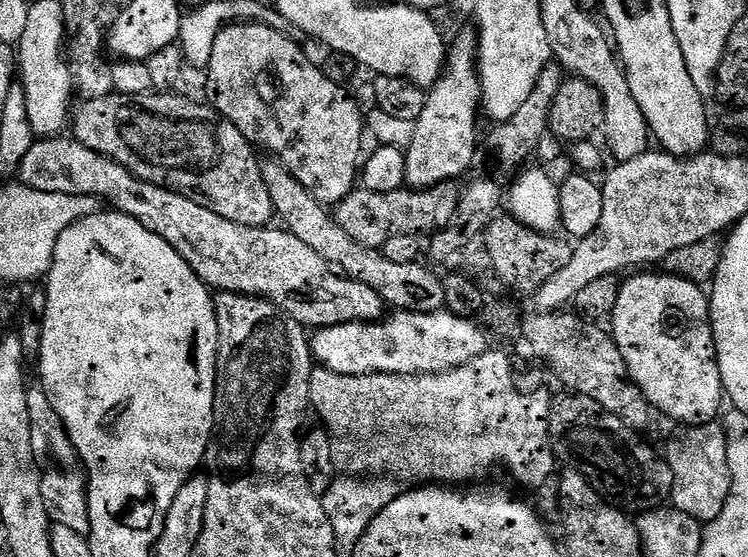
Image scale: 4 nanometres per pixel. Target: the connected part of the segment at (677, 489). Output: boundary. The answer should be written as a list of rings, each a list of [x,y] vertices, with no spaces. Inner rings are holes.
[[[723,423],[694,424],[680,430],[668,444],[666,459],[674,474],[671,507],[682,510],[682,514],[690,514],[690,518],[699,520],[704,526],[718,518],[732,489],[728,439]]]

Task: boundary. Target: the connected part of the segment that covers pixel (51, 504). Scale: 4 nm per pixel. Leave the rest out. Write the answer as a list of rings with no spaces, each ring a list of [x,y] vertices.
[[[43,387],[29,389],[27,405],[30,406],[30,439],[34,442],[34,458],[40,467],[42,502],[46,502],[48,518],[53,524],[61,524],[79,536],[87,537],[90,530],[88,474],[84,471],[80,455],[76,452],[74,442],[70,442],[70,434],[62,418],[58,418],[58,410],[54,410]]]

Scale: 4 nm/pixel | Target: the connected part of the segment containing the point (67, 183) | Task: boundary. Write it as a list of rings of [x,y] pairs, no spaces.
[[[67,135],[37,139],[36,143],[30,146],[26,158],[22,158],[18,180],[34,190],[46,190],[46,194],[70,194],[89,198],[97,196],[98,199],[105,200],[108,203],[105,205],[142,222],[146,230],[170,242],[170,246],[174,246],[174,250],[178,250],[178,254],[186,258],[194,274],[198,274],[200,281],[208,285],[209,289],[236,292],[240,296],[260,296],[281,309],[284,316],[294,318],[299,324],[304,325],[305,329],[319,330],[339,324],[370,324],[379,321],[385,315],[384,299],[374,294],[370,286],[362,286],[362,282],[357,280],[330,274],[327,269],[328,263],[318,258],[318,254],[314,254],[314,250],[310,250],[306,242],[294,238],[294,234],[290,234],[287,228],[255,228],[230,222],[222,218],[222,214],[214,214],[214,210],[206,210],[206,206],[198,206],[198,202],[190,202],[190,198],[182,194],[172,192],[168,188],[159,188],[156,184],[138,178],[133,172],[126,170],[126,166],[82,146],[75,138],[69,138]]]

